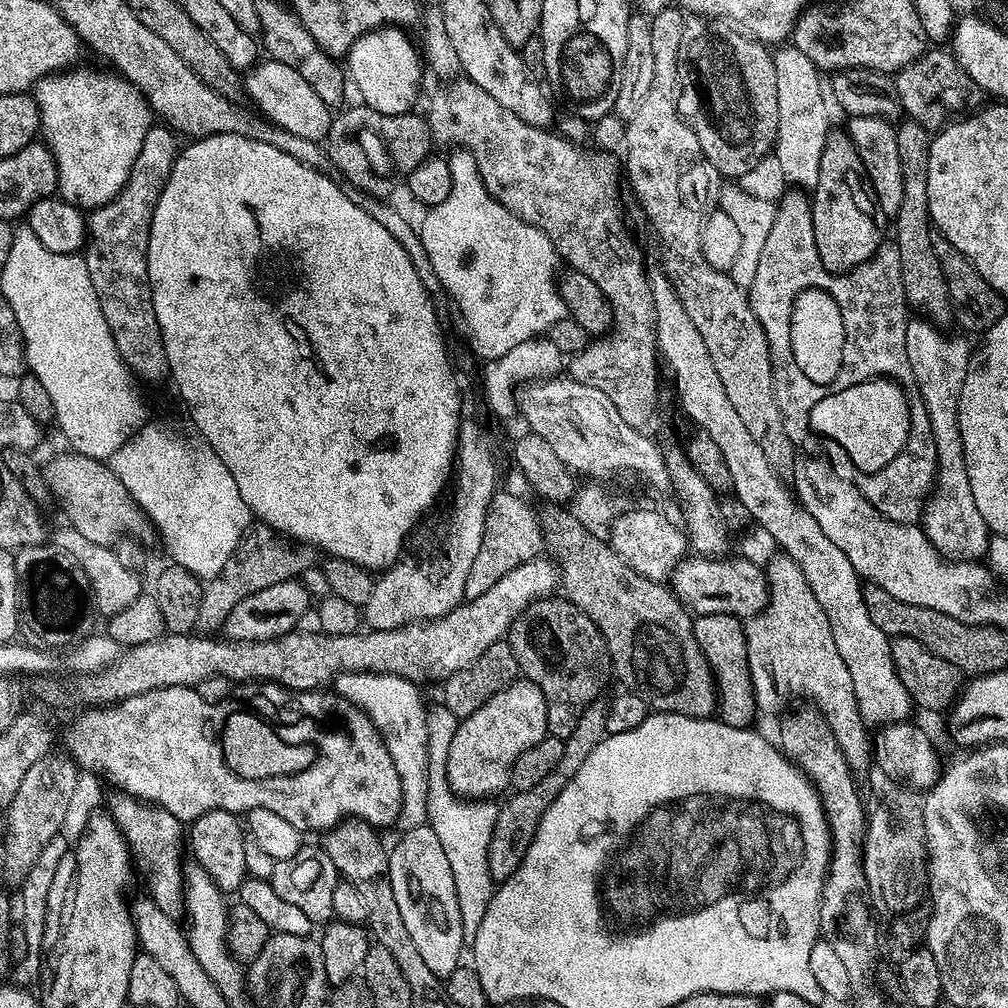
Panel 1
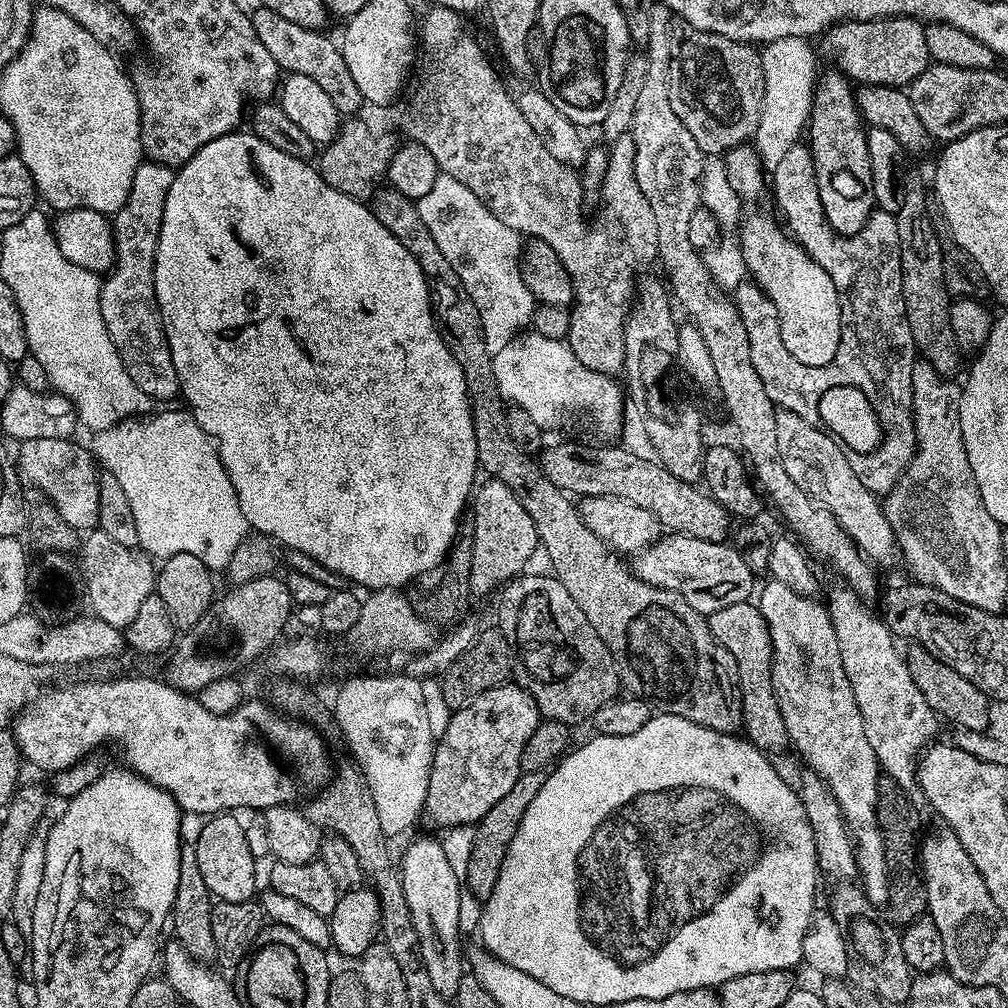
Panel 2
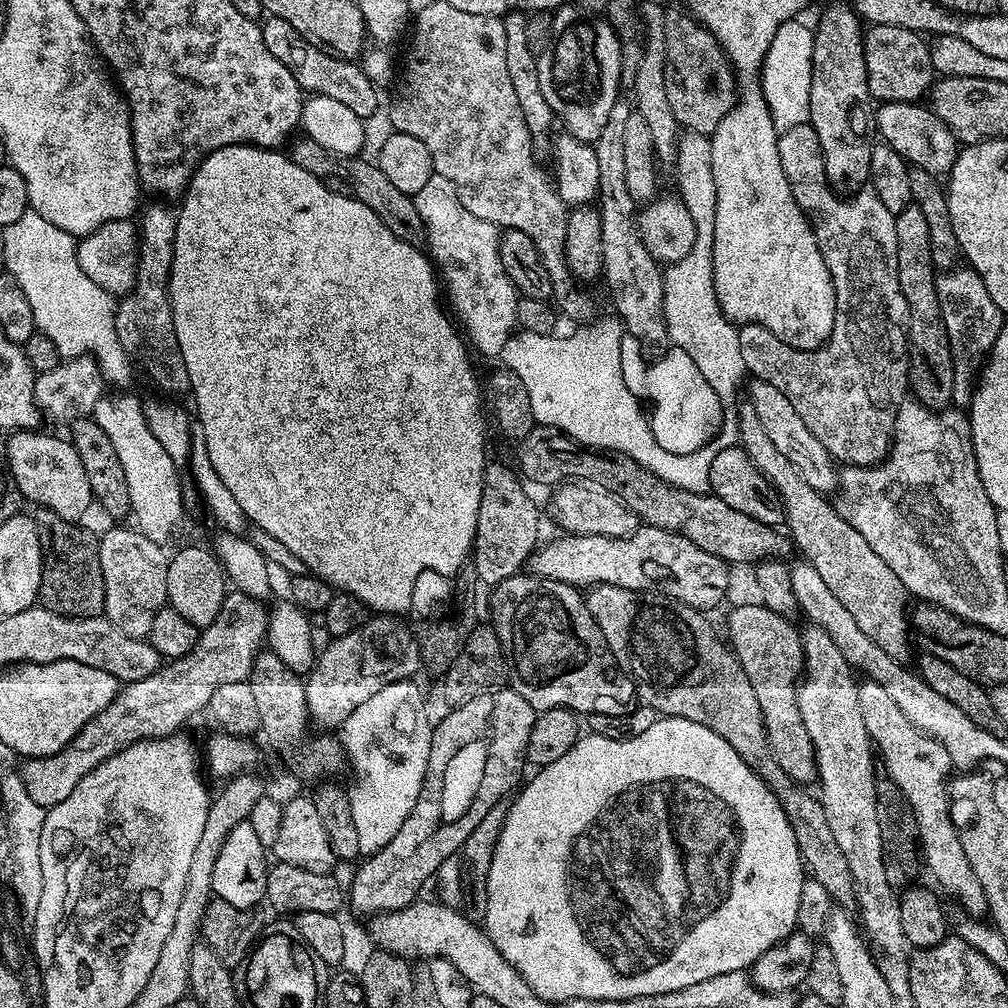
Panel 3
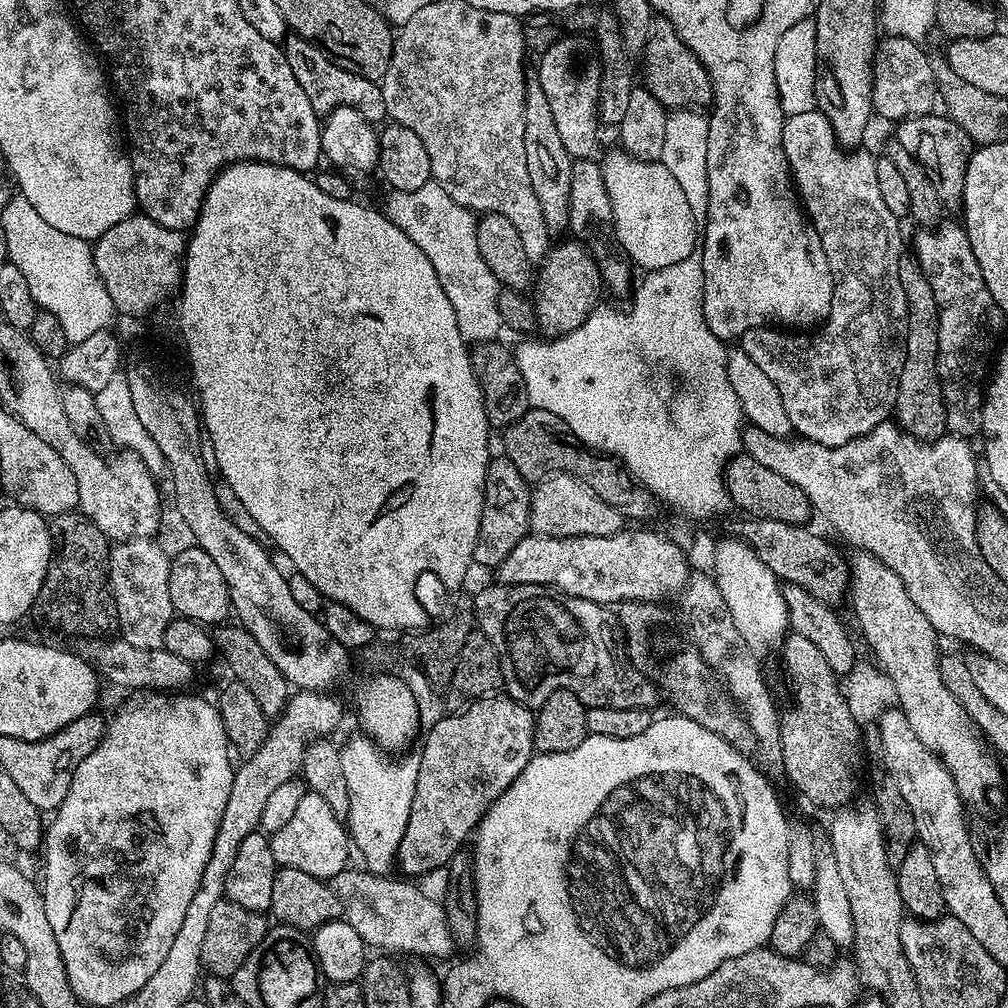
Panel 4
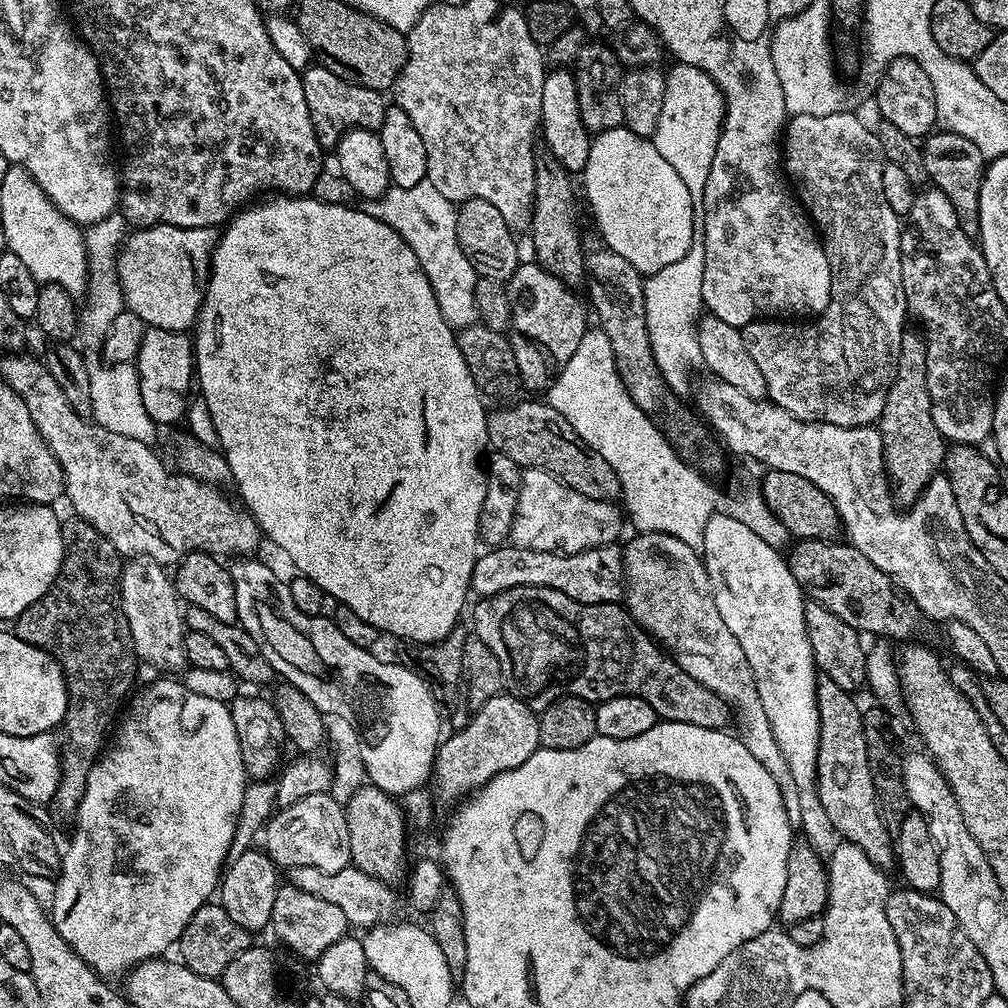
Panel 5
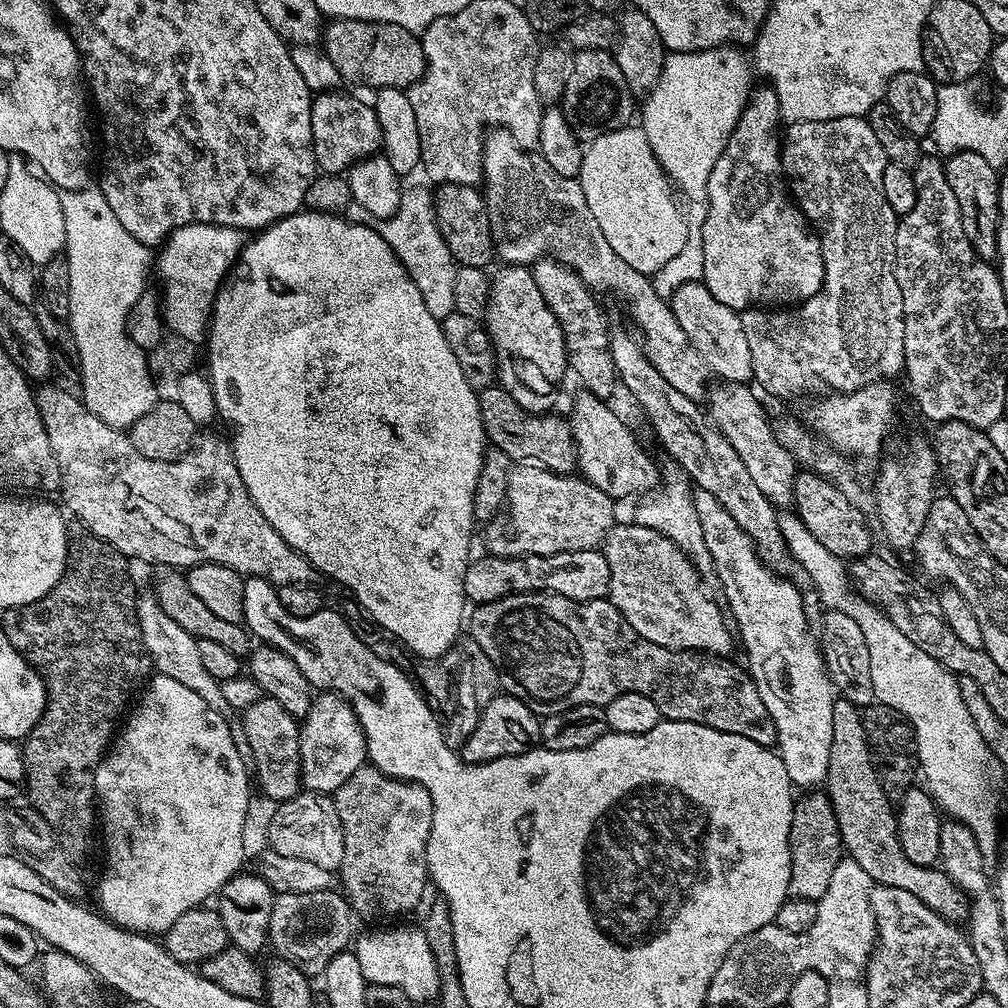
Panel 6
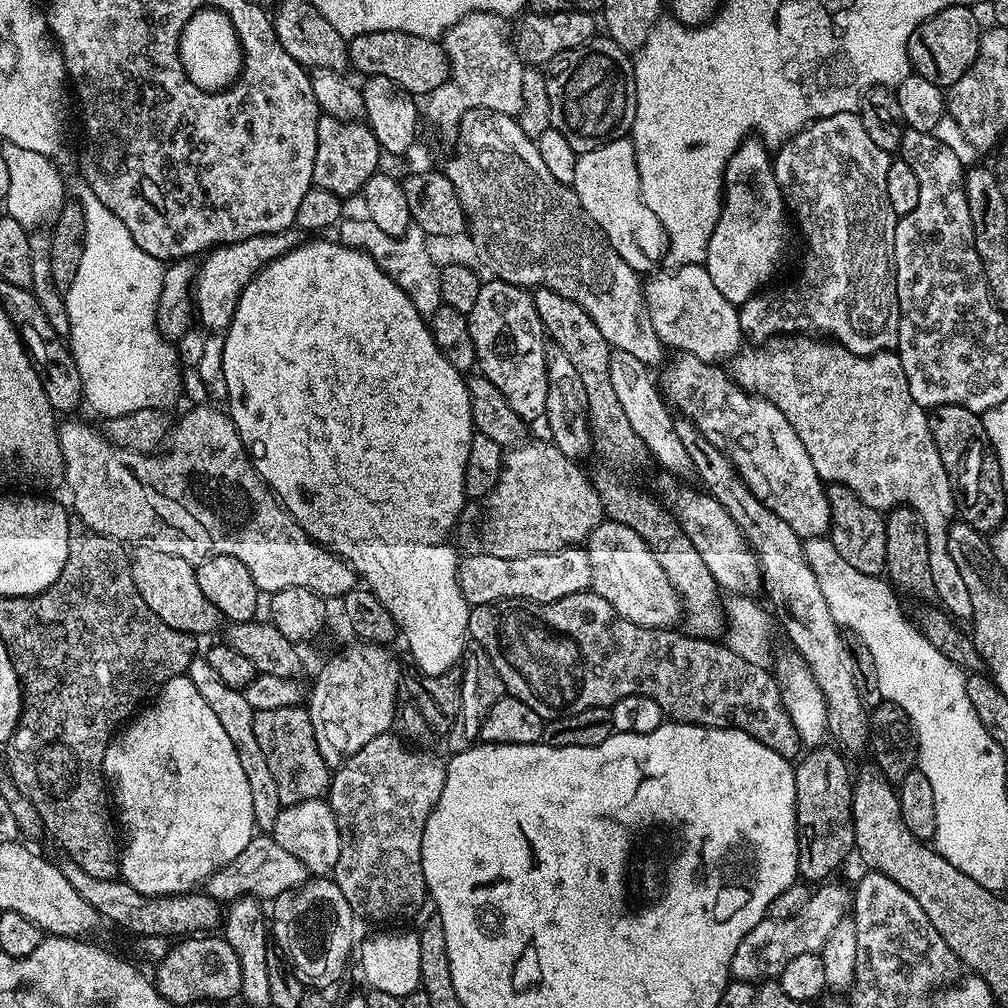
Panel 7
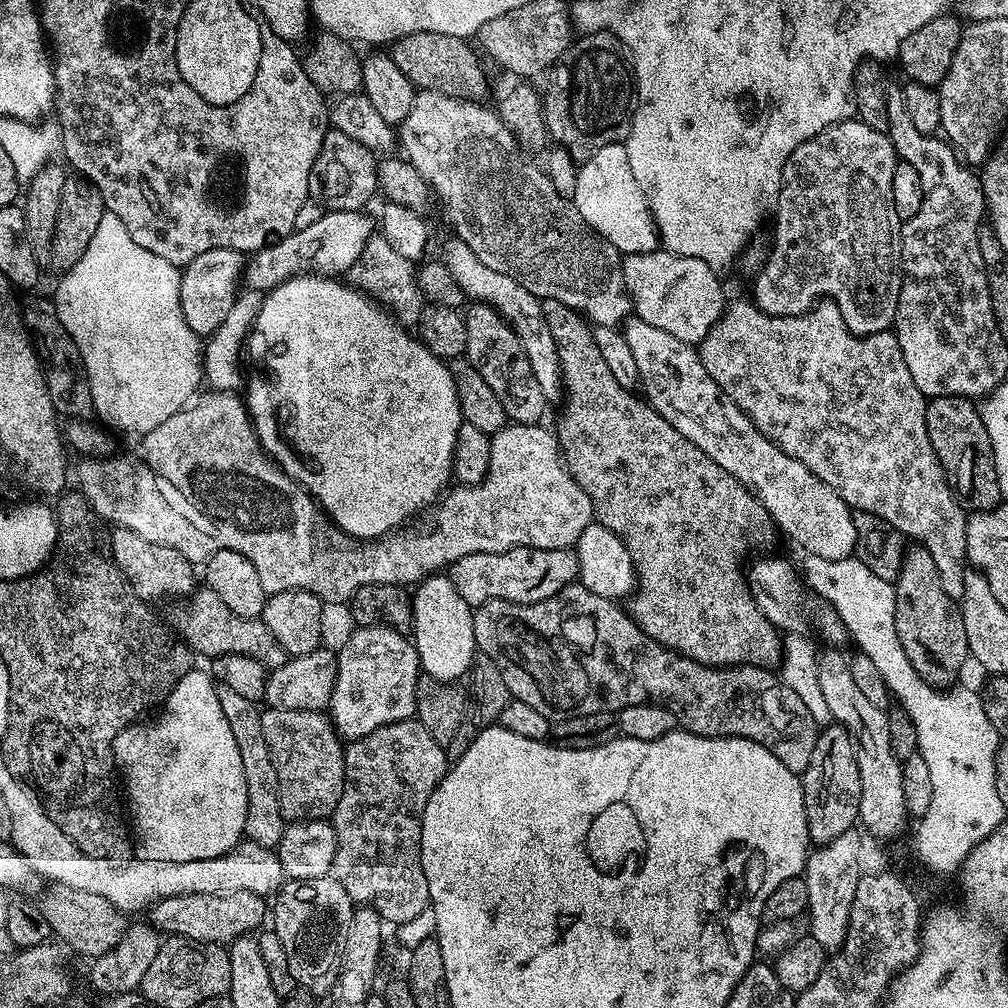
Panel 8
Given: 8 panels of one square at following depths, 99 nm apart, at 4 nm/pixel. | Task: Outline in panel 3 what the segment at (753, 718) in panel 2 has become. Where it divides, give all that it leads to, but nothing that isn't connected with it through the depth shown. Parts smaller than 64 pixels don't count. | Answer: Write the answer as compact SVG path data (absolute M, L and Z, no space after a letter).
M759 602L753 604L740 604L728 616L728 638L731 652L741 664L742 670L750 680L754 688L758 704L762 706L762 718L766 726L766 734L770 738L770 750L782 766L782 770L790 779L795 780L801 786L808 786L817 779L816 752L810 742L810 734L806 734L806 726L800 717L800 711L796 705L796 690L798 681L804 670L804 642L799 629L792 625L793 621L786 616L779 616L774 610L764 607Z

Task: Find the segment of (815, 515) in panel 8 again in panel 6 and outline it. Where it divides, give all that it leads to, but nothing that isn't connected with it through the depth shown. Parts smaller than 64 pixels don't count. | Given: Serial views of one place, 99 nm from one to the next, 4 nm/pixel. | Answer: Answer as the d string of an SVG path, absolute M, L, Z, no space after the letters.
M724 382L719 385L720 397L706 408L712 417L711 423L738 450L738 458L746 462L746 470L750 470L750 478L758 485L758 490L766 494L766 498L777 509L788 510L793 507L792 482L796 478L798 465L794 457L780 445L776 437L776 429L770 423L760 400L751 392L748 384Z

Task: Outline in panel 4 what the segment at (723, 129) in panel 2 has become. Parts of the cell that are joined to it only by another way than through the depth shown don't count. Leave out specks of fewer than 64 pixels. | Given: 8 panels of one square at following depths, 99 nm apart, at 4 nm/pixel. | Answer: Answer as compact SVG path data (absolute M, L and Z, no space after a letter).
M653 15L650 22L650 38L646 38L646 46L642 49L644 56L644 80L648 91L662 102L665 108L675 110L678 108L703 109L703 104L711 105L712 83L710 74L706 74L706 66L698 62L694 50L678 38L678 32L665 16Z

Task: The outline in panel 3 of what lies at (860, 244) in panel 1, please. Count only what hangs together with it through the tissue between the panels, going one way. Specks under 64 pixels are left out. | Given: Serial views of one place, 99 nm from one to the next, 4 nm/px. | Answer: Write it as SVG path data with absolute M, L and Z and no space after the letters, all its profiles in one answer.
M851 3L832 4L820 16L820 21L814 24L814 35L812 38L812 77L810 78L810 102L808 103L808 123L812 125L814 134L818 134L818 146L820 147L820 160L824 164L824 178L829 188L837 194L855 194L865 187L870 180L870 154L872 153L873 141L868 140L868 131L874 128L874 101L868 89L868 75L866 74L866 58L864 57L864 34L866 28L859 14Z

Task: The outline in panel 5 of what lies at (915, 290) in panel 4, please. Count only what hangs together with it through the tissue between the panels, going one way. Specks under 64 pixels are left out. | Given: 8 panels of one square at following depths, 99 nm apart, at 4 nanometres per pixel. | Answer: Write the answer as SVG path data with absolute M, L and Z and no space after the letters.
M905 331L902 338L898 366L888 391L886 406L882 406L878 427L892 499L897 505L911 506L924 495L924 487L933 476L943 469L946 451L945 438L938 426L934 426L932 399L926 386L926 346L919 331Z

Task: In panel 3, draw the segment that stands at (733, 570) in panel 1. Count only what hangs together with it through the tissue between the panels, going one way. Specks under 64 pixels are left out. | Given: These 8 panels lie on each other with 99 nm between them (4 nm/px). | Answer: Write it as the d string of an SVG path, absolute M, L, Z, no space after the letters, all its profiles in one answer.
M647 526L637 527L633 536L622 538L560 534L557 540L549 544L541 543L530 557L531 575L570 584L577 590L587 590L598 584L622 586L635 592L658 592L699 610L707 610L723 602L728 592L728 571L730 568L725 561L714 554L706 554L706 550L694 546L694 542L679 536L677 532Z

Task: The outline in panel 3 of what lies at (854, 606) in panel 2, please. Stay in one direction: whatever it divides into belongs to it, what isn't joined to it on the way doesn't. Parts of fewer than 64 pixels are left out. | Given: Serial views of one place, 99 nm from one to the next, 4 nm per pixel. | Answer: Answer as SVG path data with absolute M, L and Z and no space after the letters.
M865 679L857 687L856 693L858 706L862 710L862 722L879 759L880 756L884 759L884 768L888 771L887 779L895 783L905 796L917 820L920 851L927 870L929 868L932 871L933 878L954 899L961 900L968 908L973 908L976 911L973 913L987 913L988 903L984 897L982 882L978 882L978 874L974 874L970 862L966 862L966 850L962 850L958 830L950 818L948 771L953 771L954 765L950 754L946 754L946 746L914 727L906 718L906 714L898 710L894 698L890 698L890 694L886 694L886 690L878 682Z

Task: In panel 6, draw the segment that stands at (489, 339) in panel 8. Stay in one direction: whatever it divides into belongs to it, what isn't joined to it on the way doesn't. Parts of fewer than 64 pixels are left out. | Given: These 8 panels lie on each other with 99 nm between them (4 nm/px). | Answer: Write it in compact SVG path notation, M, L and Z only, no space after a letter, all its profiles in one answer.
M522 264L500 266L488 285L488 305L482 317L496 355L496 378L522 406L522 410L551 413L556 404L556 391L569 371L566 342L562 326L542 298L531 267Z

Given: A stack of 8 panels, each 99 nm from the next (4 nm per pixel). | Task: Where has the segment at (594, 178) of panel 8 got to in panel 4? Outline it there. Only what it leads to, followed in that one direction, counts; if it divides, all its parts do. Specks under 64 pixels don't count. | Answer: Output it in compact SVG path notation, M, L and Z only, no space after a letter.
M623 150L610 153L605 160L601 161L601 168L603 170L603 181L606 182L607 193L610 194L611 210L612 210L612 230L615 230L614 235L617 245L621 251L628 256L628 258L637 266L644 267L645 271L652 271L654 269L664 269L666 266L672 266L677 262L682 262L686 258L692 256L698 246L698 221L691 213L690 206L687 204L686 194L682 191L682 186L675 181L674 174L665 168L664 164L659 161L649 161L634 159L631 155Z

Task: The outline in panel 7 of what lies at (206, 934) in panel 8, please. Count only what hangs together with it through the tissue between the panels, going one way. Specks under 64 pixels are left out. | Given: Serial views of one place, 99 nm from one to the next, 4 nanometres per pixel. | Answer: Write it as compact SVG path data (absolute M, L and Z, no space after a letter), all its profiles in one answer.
M67 858L61 861L58 867L66 878L66 882L70 882L70 886L74 886L74 890L78 890L78 894L82 894L82 898L90 902L90 906L94 906L94 910L100 913L107 923L109 920L110 923L117 924L118 927L125 928L128 932L133 932L133 937L164 935L169 938L188 938L193 934L211 933L215 929L212 927L215 924L217 927L221 923L221 905L207 894L193 890L182 896L171 898L143 896L135 892L123 878L114 880L90 878L90 874L86 874L86 870L82 870L74 861Z

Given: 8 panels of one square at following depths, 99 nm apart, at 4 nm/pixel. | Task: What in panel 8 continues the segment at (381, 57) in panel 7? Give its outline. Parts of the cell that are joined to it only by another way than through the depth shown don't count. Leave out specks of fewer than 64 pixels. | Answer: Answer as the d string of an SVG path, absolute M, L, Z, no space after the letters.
M415 32L391 45L390 55L398 70L422 92L441 92L459 100L483 101L488 92L488 76L480 65L481 57L472 50L467 39L451 37L441 32Z

